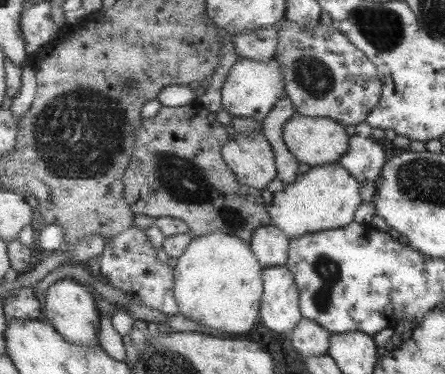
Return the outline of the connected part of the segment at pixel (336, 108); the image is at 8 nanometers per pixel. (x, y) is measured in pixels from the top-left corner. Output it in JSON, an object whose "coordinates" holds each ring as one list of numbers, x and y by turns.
{"coordinates":[[288,21,278,32,279,45,276,58,281,63,282,74,287,96,295,103,298,114,303,116,332,118,343,126,357,126,365,122,376,108,384,92,380,70,364,51,357,49,345,34,334,25,318,23,316,26,300,26,297,22]]}

